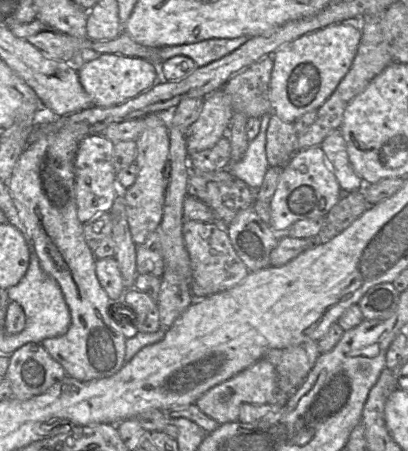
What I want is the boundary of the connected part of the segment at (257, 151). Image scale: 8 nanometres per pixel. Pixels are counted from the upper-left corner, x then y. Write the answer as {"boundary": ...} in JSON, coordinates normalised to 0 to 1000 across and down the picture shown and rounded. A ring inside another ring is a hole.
{"boundary":[[[664,251],[640,257],[632,299],[610,315],[598,346],[581,361],[556,370],[574,390],[596,399],[620,421],[632,421],[640,415],[659,373],[652,346],[652,293],[662,259]]]}

